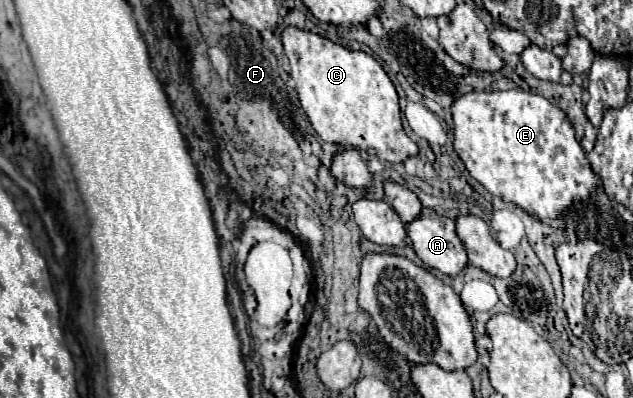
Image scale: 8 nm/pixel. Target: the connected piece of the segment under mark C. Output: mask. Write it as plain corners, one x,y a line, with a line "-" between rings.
296,26
284,28
282,44
300,106
324,142
366,150
370,156
378,156
392,164
418,154
416,142
412,142
402,128
396,88
370,54
350,50

